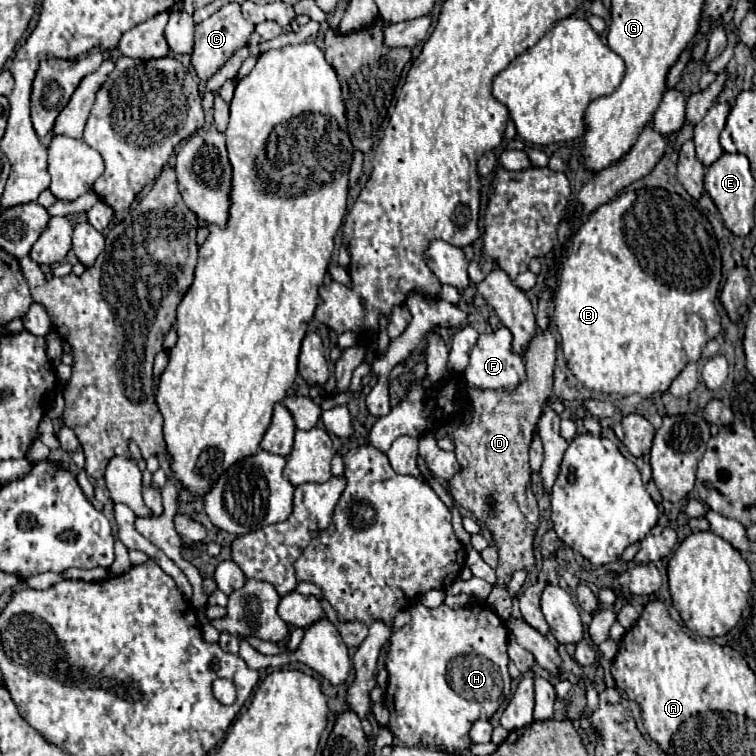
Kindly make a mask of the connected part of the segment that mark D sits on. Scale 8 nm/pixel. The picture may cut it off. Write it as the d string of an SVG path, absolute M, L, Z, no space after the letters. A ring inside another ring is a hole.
M549 327L545 331L537 331L537 337L529 343L529 349L525 353L525 367L527 367L527 379L517 385L515 391L505 393L505 391L481 391L481 389L473 389L467 391L469 393L469 401L473 403L473 419L471 423L461 423L455 429L437 429L435 437L451 437L455 443L455 457L461 465L459 473L453 475L449 479L449 493L453 495L455 503L461 505L463 509L471 511L471 515L475 519L479 519L483 523L485 529L489 529L497 551L499 551L499 565L497 565L497 585L493 585L487 603L489 607L499 615L499 619L507 621L511 617L513 611L513 601L507 593L507 583L511 581L513 573L523 569L523 571L533 571L535 569L535 553L533 553L533 539L535 539L535 531L539 527L539 509L537 509L537 501L535 495L531 491L531 467L529 467L529 445L531 439L535 435L537 429L537 421L543 413L543 407L547 403L549 393L553 391L553 365L555 365L555 329ZM487 499L493 499L493 503L489 503Z

